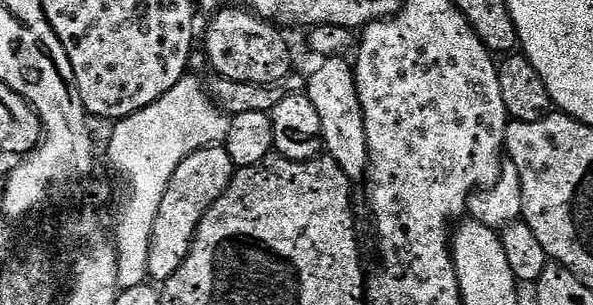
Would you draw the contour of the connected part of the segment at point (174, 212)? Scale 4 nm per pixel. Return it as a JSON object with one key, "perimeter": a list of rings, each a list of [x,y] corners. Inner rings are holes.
{"perimeter":[[[224,145],[208,146],[202,150],[191,152],[179,168],[175,168],[175,176],[167,184],[167,192],[163,192],[163,200],[159,204],[159,216],[155,216],[155,224],[151,228],[151,248],[147,256],[149,278],[154,283],[163,284],[173,276],[187,258],[187,252],[193,243],[195,232],[203,220],[203,216],[223,196],[223,192],[231,184],[235,167],[231,156]]]}

